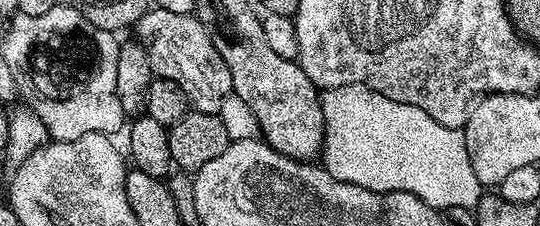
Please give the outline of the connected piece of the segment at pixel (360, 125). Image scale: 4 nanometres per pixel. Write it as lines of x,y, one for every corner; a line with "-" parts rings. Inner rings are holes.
360,83
326,88
319,104
323,110
325,128
321,165
333,177
337,177
337,181
352,183
370,191
408,191
436,209
471,209
484,194
483,184
477,181
473,165
469,165
469,153
462,130
441,125
441,121
433,121
433,117
429,117
425,109
389,101
389,97
363,87

